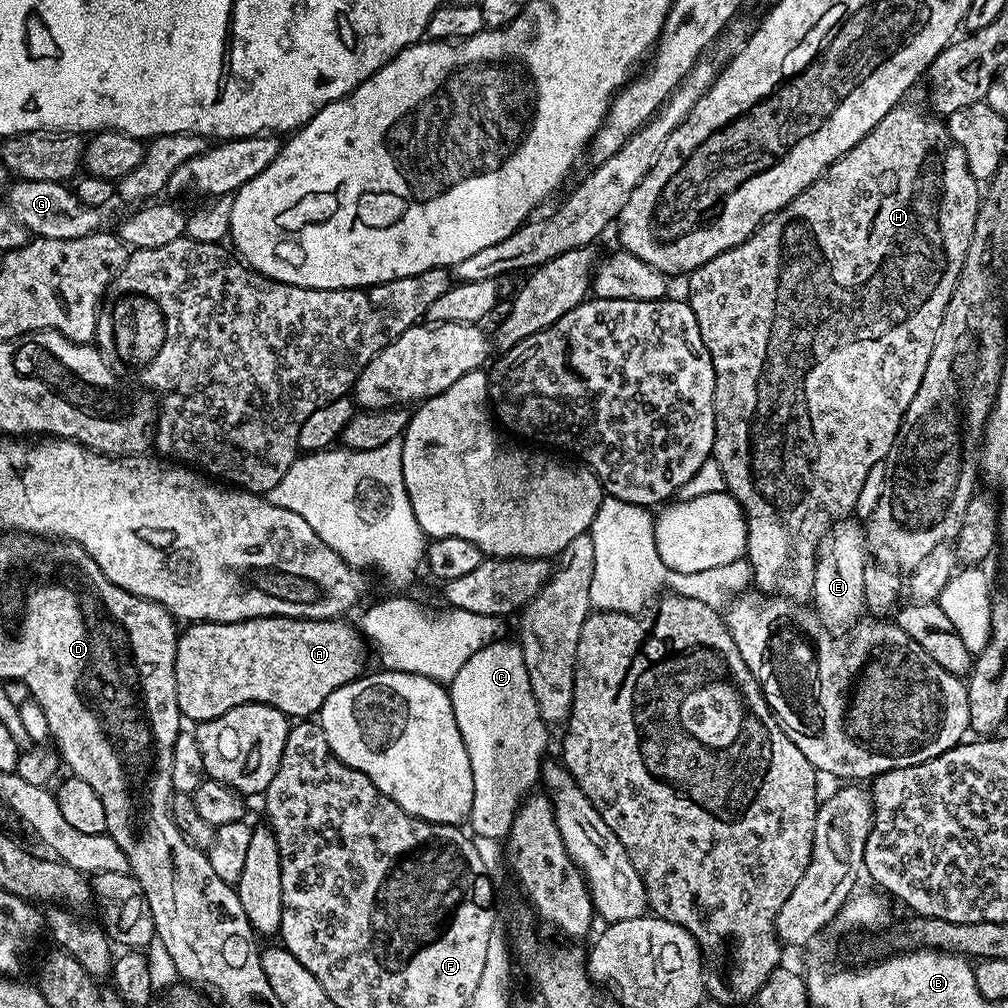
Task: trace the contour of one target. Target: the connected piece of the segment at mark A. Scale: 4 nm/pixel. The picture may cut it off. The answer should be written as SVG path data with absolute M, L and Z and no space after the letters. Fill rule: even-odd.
M263 616L262 618L250 618L242 622L218 622L210 624L207 622L192 622L188 628L179 633L176 637L176 657L174 658L174 678L176 679L176 697L180 707L181 717L185 721L203 722L213 720L226 710L234 710L234 706L239 704L269 704L278 710L282 710L284 715L289 718L312 718L319 713L320 707L338 690L338 686L346 686L351 680L356 679L365 671L364 668L364 646L366 640L355 627L353 629L347 624L347 619L337 618L334 620L307 620L297 616Z

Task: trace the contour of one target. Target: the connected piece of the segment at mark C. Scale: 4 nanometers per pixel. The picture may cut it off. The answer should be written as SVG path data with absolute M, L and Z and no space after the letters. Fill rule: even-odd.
M510 640L483 647L463 664L458 674L449 681L448 689L455 722L470 757L474 779L474 797L468 815L469 831L479 839L503 841L507 839L516 810L523 798L535 783L539 783L544 762L542 756L548 742L548 728L541 718L537 702L534 701L523 648Z

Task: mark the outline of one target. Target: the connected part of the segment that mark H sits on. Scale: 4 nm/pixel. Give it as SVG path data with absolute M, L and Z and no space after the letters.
M901 102L896 105L862 142L858 142L842 158L838 158L831 164L820 177L802 194L798 194L782 210L778 210L774 215L768 217L764 223L760 224L738 246L710 258L701 268L695 268L687 277L688 293L686 299L688 305L694 310L694 318L698 322L698 334L702 334L702 342L706 342L706 350L712 359L716 381L714 382L714 410L716 411L716 433L714 434L714 446L712 447L712 456L718 462L718 466L724 475L724 487L731 496L738 501L740 507L744 510L744 518L748 521L748 550L746 559L752 565L752 578L755 587L761 593L770 596L785 596L788 600L804 602L812 595L814 586L814 576L816 574L816 553L820 550L820 545L832 525L837 520L843 520L851 517L856 508L856 503L860 500L860 495L864 492L864 487L868 484L868 475L876 468L879 460L887 461L892 454L892 448L896 445L898 430L902 426L902 418L906 410L910 410L910 402L914 394L918 394L918 386L922 386L922 374L926 374L926 362L930 362L930 350L934 350L934 338L938 338L938 330L942 326L942 318L946 314L946 306L950 302L950 294L954 294L954 286L958 282L958 274L962 270L962 262L966 258L966 250L970 250L970 238L974 234L974 226L978 218L978 210L982 199L981 185L970 174L970 166L966 162L966 154L962 146L958 146L952 141L952 135L948 132L948 125L939 115L923 112L916 104Z

